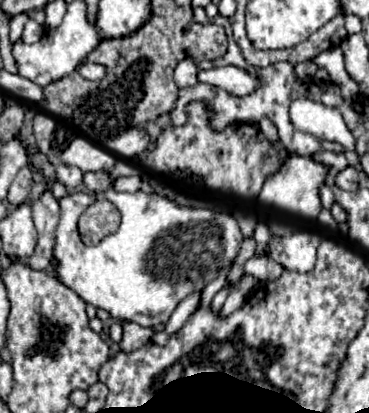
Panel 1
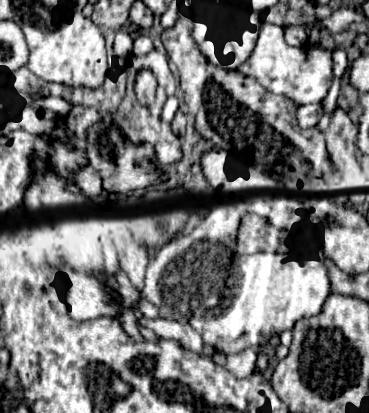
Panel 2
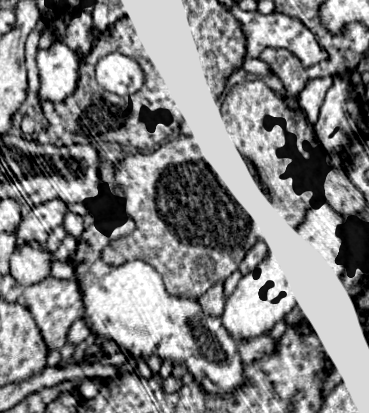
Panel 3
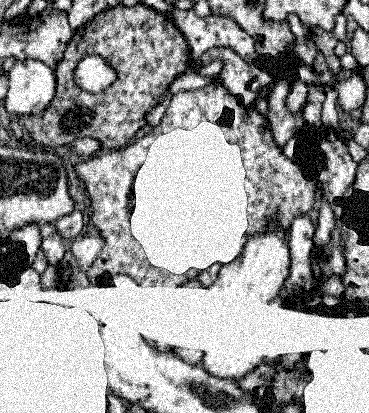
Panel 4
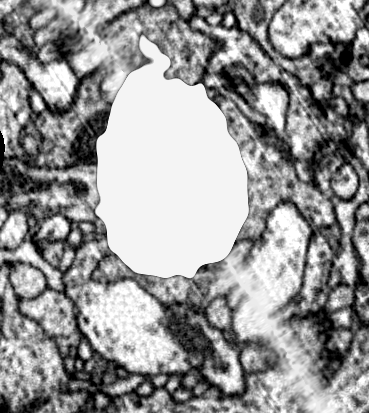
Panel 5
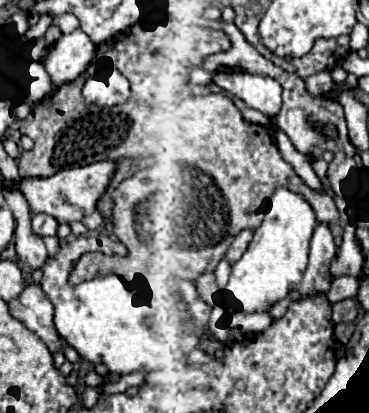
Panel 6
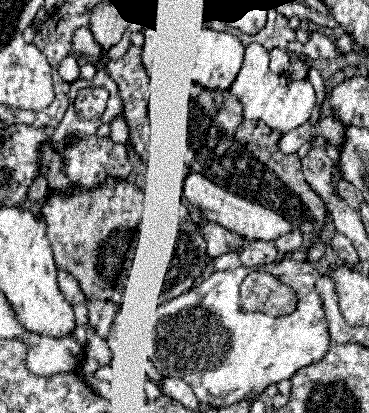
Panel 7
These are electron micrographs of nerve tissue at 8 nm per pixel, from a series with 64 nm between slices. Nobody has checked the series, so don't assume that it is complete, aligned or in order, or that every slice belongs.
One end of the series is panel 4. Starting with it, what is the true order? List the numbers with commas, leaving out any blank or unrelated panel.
4, 3, 5, 6, 1, 7, 2

